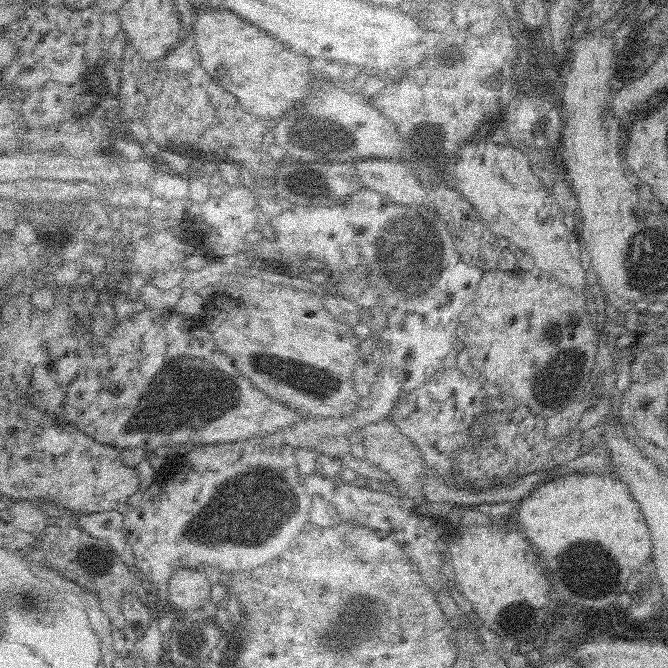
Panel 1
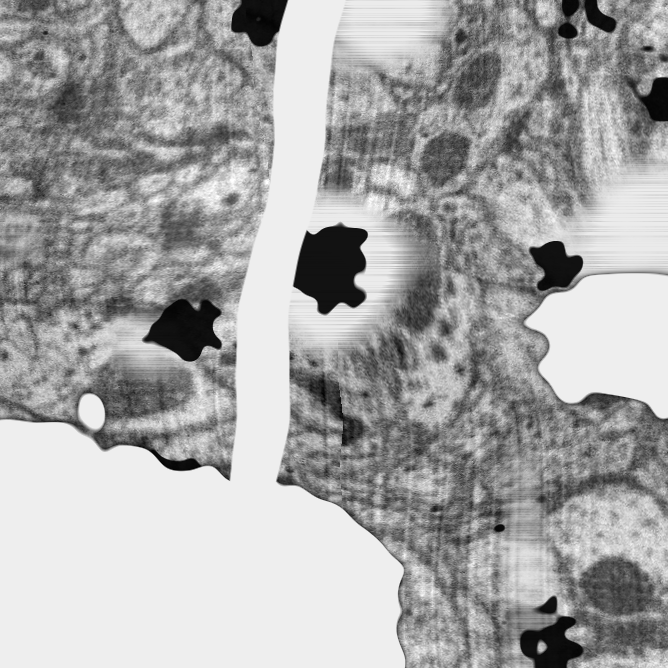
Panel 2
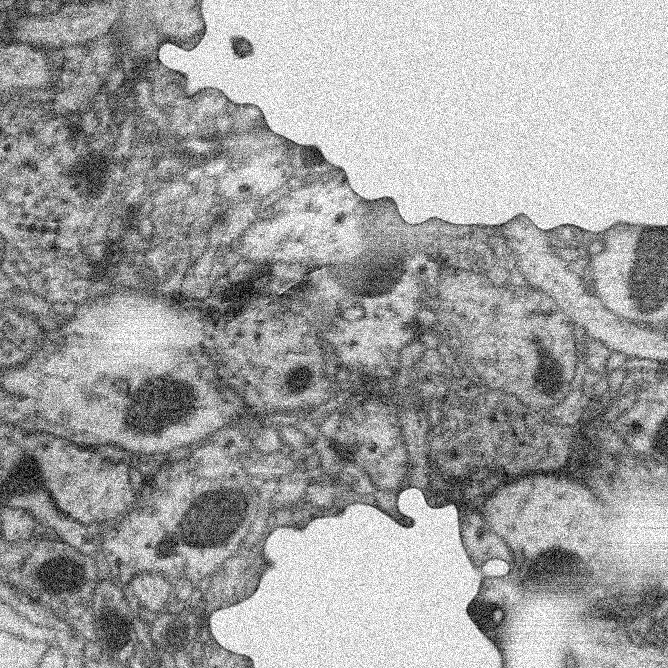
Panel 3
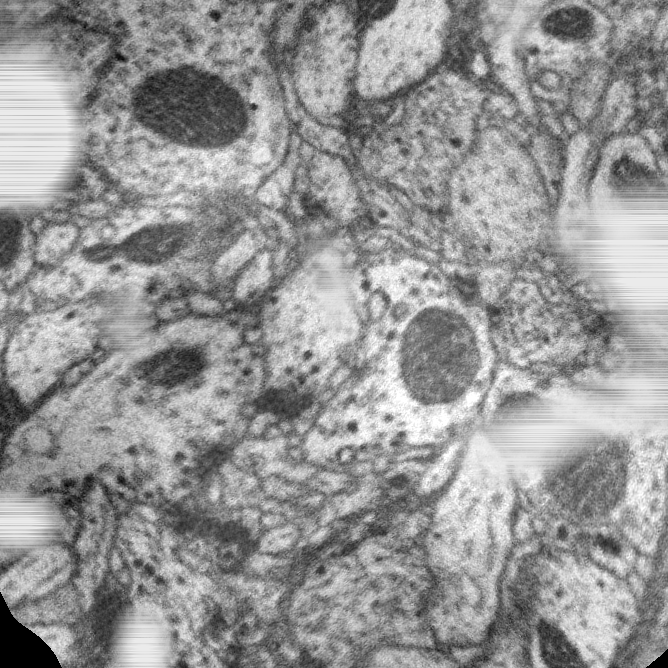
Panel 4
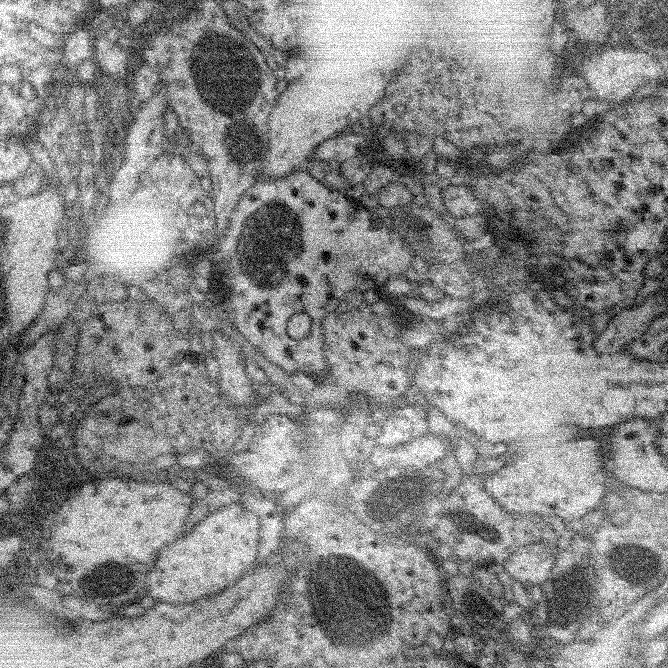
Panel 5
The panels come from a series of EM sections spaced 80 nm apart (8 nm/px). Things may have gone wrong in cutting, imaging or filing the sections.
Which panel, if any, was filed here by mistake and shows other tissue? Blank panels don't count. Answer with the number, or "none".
none

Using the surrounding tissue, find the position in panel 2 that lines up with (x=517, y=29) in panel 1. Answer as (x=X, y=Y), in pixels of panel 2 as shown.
(x=535, y=33)

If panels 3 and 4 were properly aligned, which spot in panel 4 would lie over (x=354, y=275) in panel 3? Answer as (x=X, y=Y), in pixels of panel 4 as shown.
(x=420, y=341)

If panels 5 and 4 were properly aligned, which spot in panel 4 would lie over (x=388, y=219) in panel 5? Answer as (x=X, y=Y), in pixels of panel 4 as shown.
(x=338, y=465)

